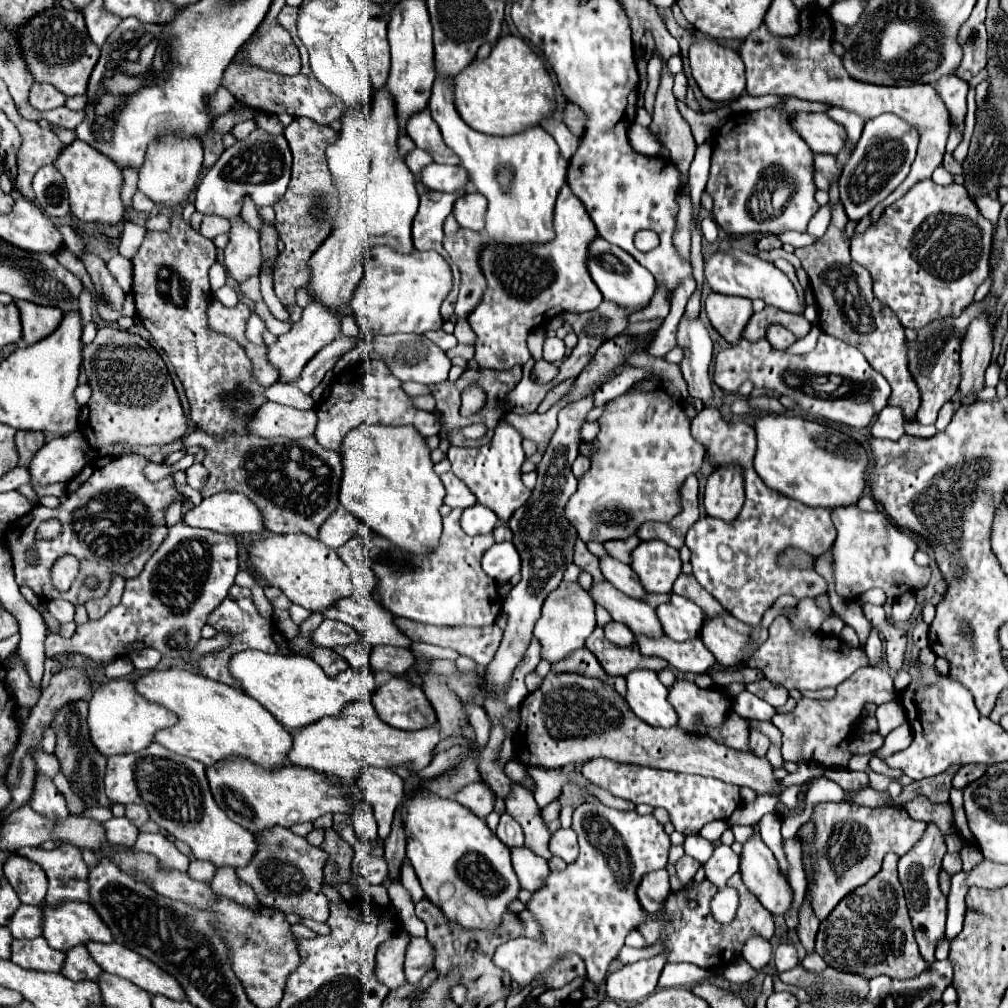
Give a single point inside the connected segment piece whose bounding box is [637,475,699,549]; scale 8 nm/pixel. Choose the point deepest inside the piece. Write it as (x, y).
(673, 533)

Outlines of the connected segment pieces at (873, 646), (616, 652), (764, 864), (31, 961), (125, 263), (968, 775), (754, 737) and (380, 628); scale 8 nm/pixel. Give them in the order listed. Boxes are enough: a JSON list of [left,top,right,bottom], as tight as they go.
[[865,629,883,665],[587,627,667,675],[741,833,793,915],[11,937,65,973],[107,253,131,293],[953,765,985,789],[751,731,769,757],[323,597,411,647]]

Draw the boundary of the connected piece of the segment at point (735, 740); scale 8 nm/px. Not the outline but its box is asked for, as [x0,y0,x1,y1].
[707,711,749,751]

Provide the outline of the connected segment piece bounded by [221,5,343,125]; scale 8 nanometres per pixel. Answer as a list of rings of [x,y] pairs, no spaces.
[[[285,5],[285,7],[281,9],[281,13],[277,15],[277,23],[283,25],[283,27],[291,33],[295,45],[299,47],[301,65],[303,65],[303,69],[301,69],[299,75],[287,77],[287,75],[279,75],[279,73],[271,73],[271,71],[263,71],[263,69],[257,69],[257,67],[247,65],[247,63],[243,61],[243,49],[245,49],[247,45],[243,45],[241,51],[237,53],[237,57],[233,59],[233,63],[227,67],[221,85],[227,87],[227,89],[235,95],[237,101],[245,103],[247,107],[251,107],[251,109],[255,109],[255,111],[273,113],[273,115],[288,113],[289,115],[293,115],[293,117],[309,117],[309,119],[313,119],[313,121],[317,121],[317,123],[321,123],[321,125],[329,125],[331,121],[341,119],[341,115],[343,115],[343,103],[341,103],[335,95],[331,95],[327,89],[323,89],[323,87],[319,85],[319,81],[315,81],[315,77],[313,77],[313,73],[311,73],[311,67],[309,67],[307,49],[305,49],[303,41],[301,41],[299,35],[297,35],[297,23],[295,23],[297,13],[299,13],[299,9]]]

